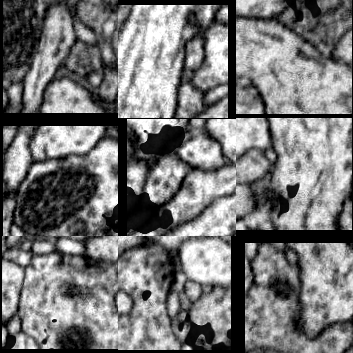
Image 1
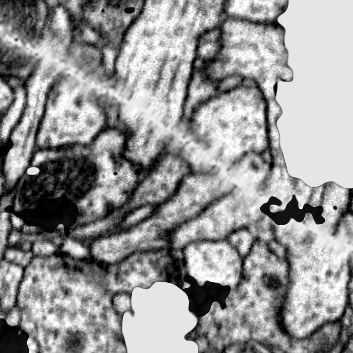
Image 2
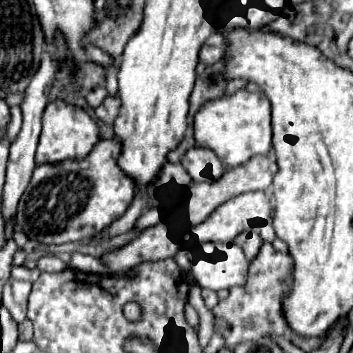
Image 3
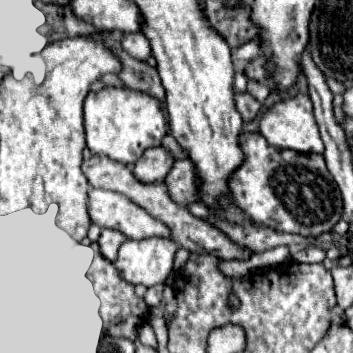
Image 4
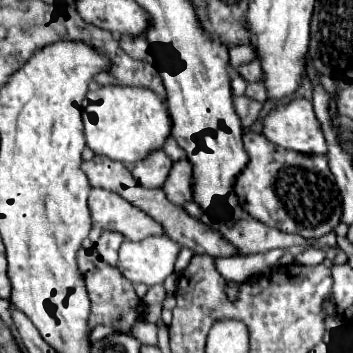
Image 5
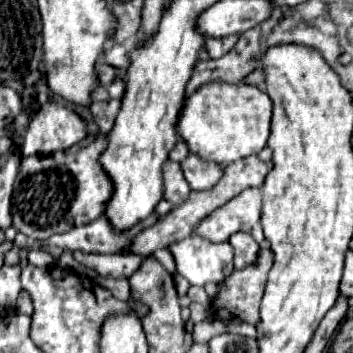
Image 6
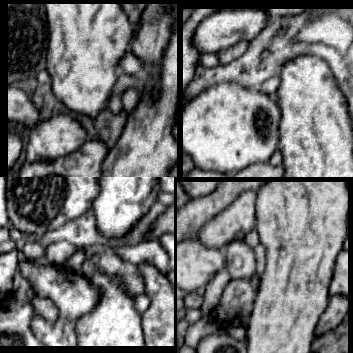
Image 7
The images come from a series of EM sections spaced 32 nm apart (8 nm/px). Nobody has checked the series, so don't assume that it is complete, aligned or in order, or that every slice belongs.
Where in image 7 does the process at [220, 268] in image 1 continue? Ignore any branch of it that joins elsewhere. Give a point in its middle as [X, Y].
[191, 266]

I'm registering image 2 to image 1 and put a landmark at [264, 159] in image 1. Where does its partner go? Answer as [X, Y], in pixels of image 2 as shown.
[262, 164]

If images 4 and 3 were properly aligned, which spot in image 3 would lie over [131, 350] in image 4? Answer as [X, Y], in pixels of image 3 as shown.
[234, 352]

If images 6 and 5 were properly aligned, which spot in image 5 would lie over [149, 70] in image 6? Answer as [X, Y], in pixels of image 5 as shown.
[203, 70]

